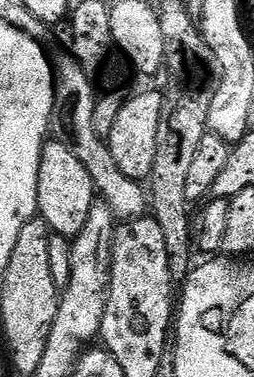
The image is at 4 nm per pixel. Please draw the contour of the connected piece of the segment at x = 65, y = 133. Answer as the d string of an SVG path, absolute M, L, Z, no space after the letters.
M70 53L54 56L55 71L55 104L49 124L54 138L64 143L89 169L89 177L95 182L95 190L101 196L102 202L120 220L126 221L142 216L148 210L149 199L136 180L125 177L121 169L117 169L117 161L113 161L113 153L107 147L107 140L95 131L95 105L97 94L92 76L87 69L75 60Z

